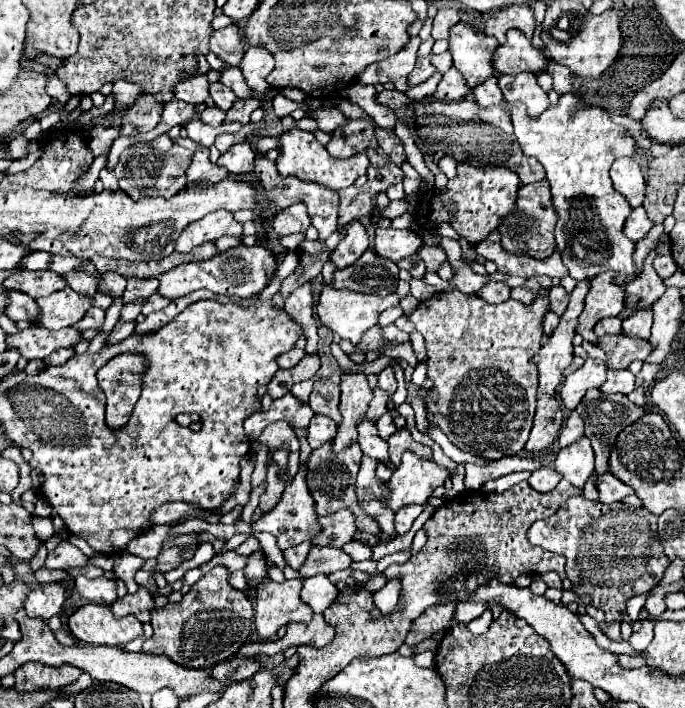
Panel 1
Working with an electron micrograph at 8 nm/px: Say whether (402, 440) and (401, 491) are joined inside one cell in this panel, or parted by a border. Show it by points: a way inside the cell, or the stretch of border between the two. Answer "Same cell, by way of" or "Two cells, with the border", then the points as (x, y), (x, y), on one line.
Two cells, with the border (398, 466), (401, 464), (401, 459), (405, 451), (415, 452), (416, 454), (418, 454), (418, 456), (421, 457), (432, 458)

